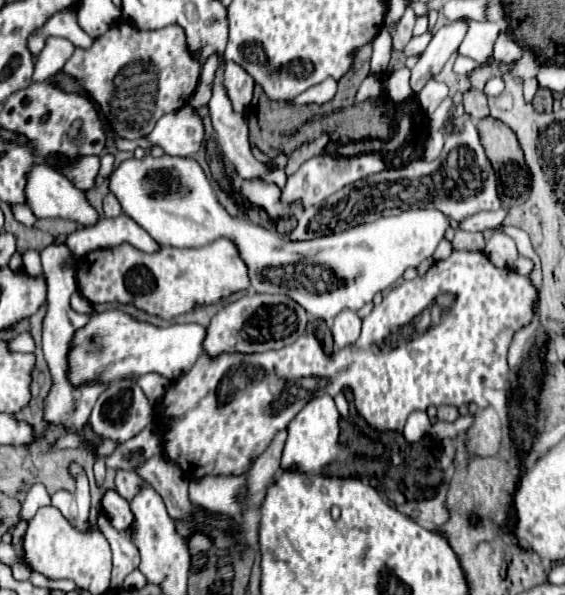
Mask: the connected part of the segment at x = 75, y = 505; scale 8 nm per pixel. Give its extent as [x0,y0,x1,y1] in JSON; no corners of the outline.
[51,464,89,532]

